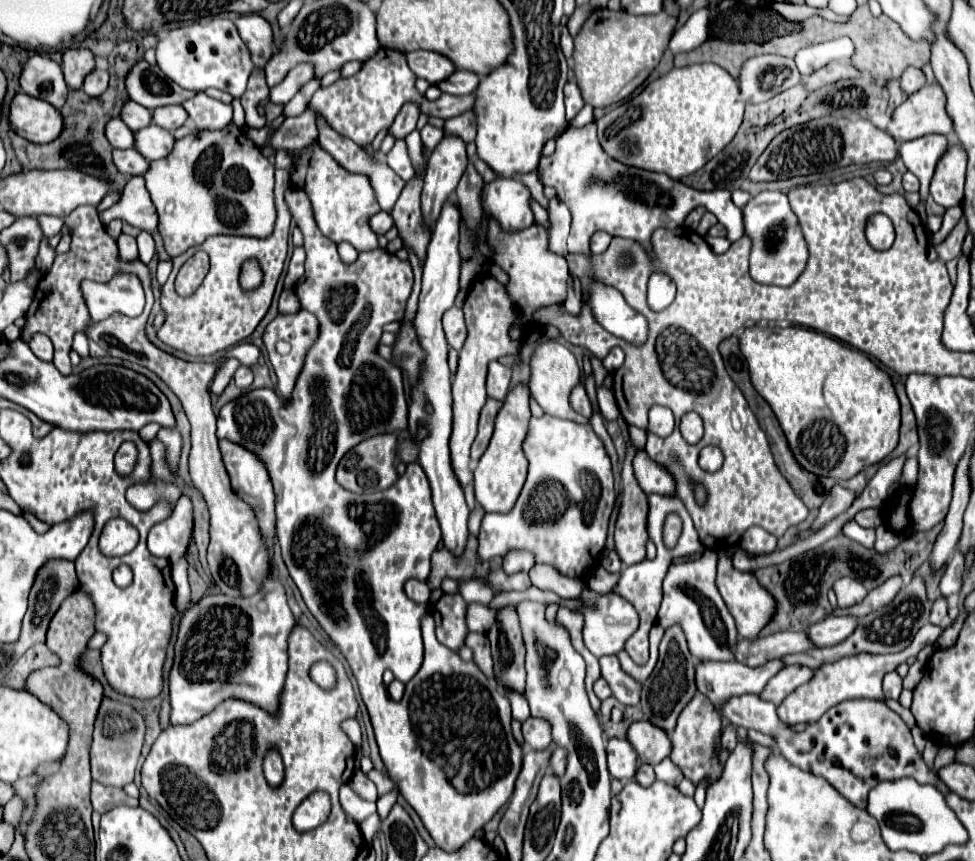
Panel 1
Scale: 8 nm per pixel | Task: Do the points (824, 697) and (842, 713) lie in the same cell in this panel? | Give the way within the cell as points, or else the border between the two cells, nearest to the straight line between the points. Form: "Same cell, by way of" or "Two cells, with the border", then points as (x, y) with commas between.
Two cells, with the border (809, 724), (817, 723), (817, 720), (820, 720), (821, 716), (824, 716), (825, 712), (829, 711), (829, 708), (845, 700), (871, 699), (884, 701)

